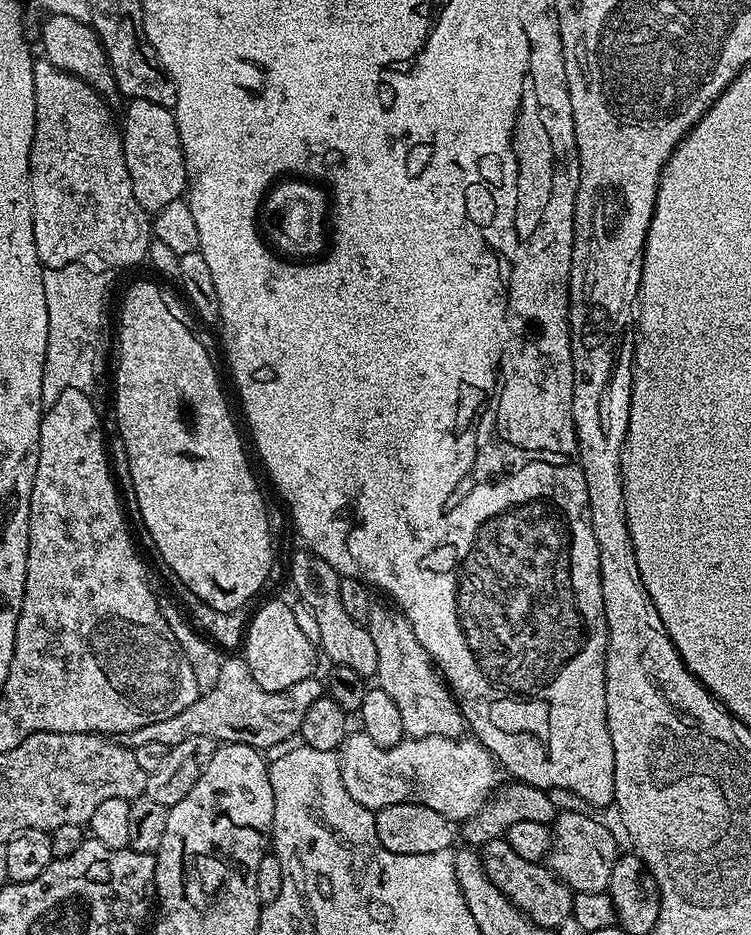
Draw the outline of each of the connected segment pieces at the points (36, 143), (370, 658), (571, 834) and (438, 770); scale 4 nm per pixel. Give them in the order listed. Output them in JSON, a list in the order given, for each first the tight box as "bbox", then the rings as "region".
[{"bbox":[28,58,154,268],"region":[[[40,58],[33,63],[34,74],[34,102],[36,103],[36,125],[34,126],[34,138],[32,149],[28,159],[28,189],[32,195],[32,225],[34,226],[34,246],[38,250],[38,258],[44,268],[61,268],[73,262],[83,261],[84,256],[97,256],[104,264],[113,264],[116,268],[128,268],[131,264],[144,264],[148,255],[148,246],[154,237],[152,234],[152,221],[149,213],[138,206],[138,198],[134,198],[134,186],[130,182],[130,170],[126,166],[124,157],[124,141],[121,129],[112,121],[112,112],[103,96],[100,96],[86,82],[82,82],[77,76],[54,67],[49,60]]]},{"bbox":[292,550,378,678],"region":[[[301,550],[301,552],[296,552],[292,556],[292,580],[296,583],[295,595],[302,602],[306,602],[306,606],[310,606],[310,614],[314,614],[314,619],[318,621],[318,634],[320,635],[318,644],[323,655],[325,652],[332,664],[350,666],[350,670],[354,670],[354,674],[365,678],[375,677],[378,670],[378,654],[374,650],[374,638],[370,638],[365,625],[354,622],[354,618],[350,618],[350,614],[346,614],[346,609],[342,606],[342,598],[338,591],[340,578],[340,573],[332,569],[330,562],[318,558],[310,551]]]},{"bbox":[546,811,617,893],"region":[[[557,811],[550,824],[550,851],[546,864],[573,893],[605,891],[617,855],[616,840],[606,825],[599,824],[584,812]]]},{"bbox":[338,730,498,817],"region":[[[356,730],[340,743],[338,759],[342,786],[346,786],[354,802],[373,810],[395,803],[416,803],[430,807],[445,817],[449,815],[448,800],[454,811],[463,813],[463,800],[489,795],[494,786],[492,779],[498,773],[497,765],[487,750],[468,738],[405,738],[392,748],[383,748],[374,746],[365,732]]]}]

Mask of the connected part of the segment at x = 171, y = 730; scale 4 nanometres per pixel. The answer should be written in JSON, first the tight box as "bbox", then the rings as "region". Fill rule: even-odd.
{"bbox":[127,655,325,750],"region":[[[243,655],[229,656],[232,657],[222,659],[222,670],[218,673],[218,682],[214,685],[214,690],[200,693],[194,702],[190,702],[190,706],[186,706],[186,710],[182,710],[182,714],[174,714],[174,718],[166,718],[166,722],[154,722],[150,726],[142,726],[142,730],[127,733],[127,747],[134,750],[146,742],[162,742],[171,746],[178,742],[186,742],[186,738],[205,736],[217,742],[245,744],[257,750],[265,750],[264,748],[272,748],[291,736],[295,737],[302,726],[302,718],[306,718],[306,710],[310,710],[310,705],[325,695],[325,685],[321,681],[319,684],[315,675],[310,675],[302,678],[302,682],[294,682],[294,686],[286,690],[262,690],[262,686],[254,682],[254,674],[250,674],[250,666],[244,661]]]}

